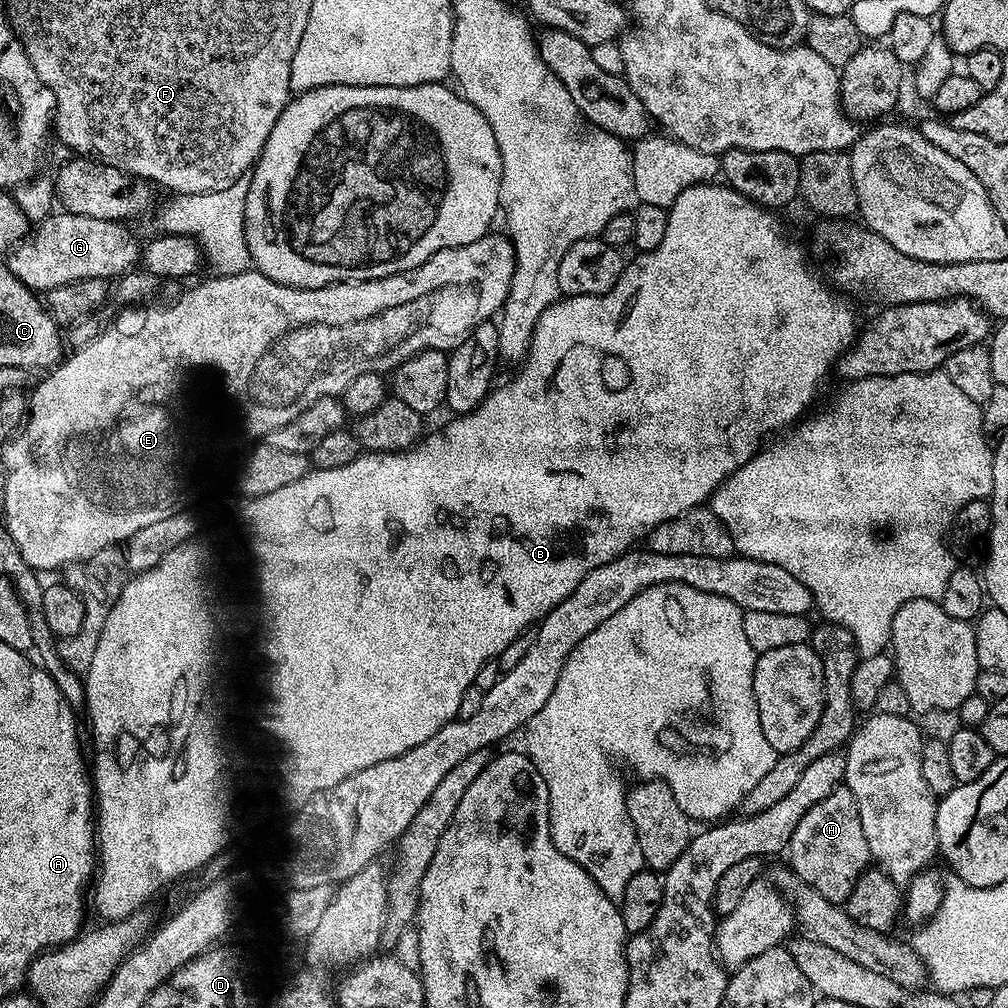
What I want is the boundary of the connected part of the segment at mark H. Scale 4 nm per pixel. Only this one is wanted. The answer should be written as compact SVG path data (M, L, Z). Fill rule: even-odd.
M847 786L834 789L818 802L818 806L806 810L806 818L798 822L798 830L794 830L790 838L787 856L798 881L809 884L832 904L843 905L847 901L852 881L857 880L872 860L870 846L866 846L866 834L862 834L858 802Z

